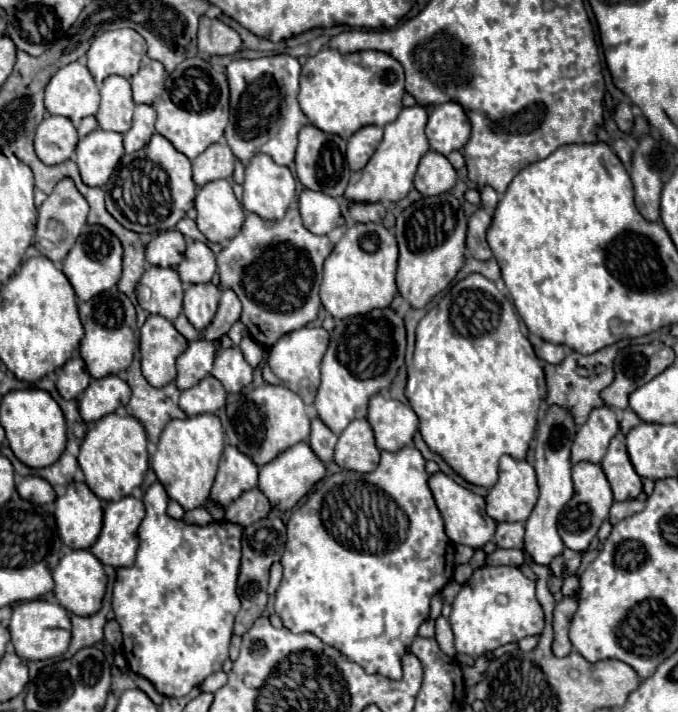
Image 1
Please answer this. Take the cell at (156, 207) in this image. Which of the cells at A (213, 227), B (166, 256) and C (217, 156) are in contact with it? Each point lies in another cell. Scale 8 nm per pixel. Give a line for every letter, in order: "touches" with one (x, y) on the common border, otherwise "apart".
A: touches (194, 196)
B: touches (164, 231)
C: touches (192, 176)

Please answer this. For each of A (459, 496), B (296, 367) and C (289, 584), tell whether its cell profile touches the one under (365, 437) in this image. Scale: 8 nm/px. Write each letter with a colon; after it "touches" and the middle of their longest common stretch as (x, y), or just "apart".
A: apart
B: apart
C: touches (365, 472)

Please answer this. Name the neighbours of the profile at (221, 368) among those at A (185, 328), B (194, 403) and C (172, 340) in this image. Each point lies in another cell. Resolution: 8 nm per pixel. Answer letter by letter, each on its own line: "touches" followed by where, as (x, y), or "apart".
A: apart
B: touches (219, 381)
C: apart

